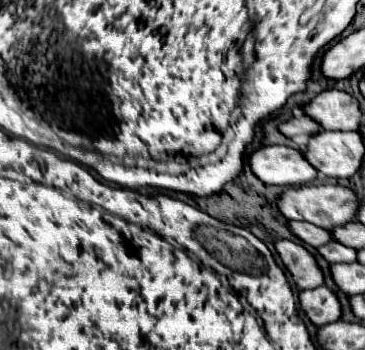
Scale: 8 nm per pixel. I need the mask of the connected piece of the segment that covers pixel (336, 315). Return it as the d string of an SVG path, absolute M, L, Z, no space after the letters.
M324 285L310 289L310 291L300 291L298 301L300 301L300 309L306 313L306 317L316 327L332 323L332 321L340 319L340 315L342 315L340 301L338 301L336 293Z

